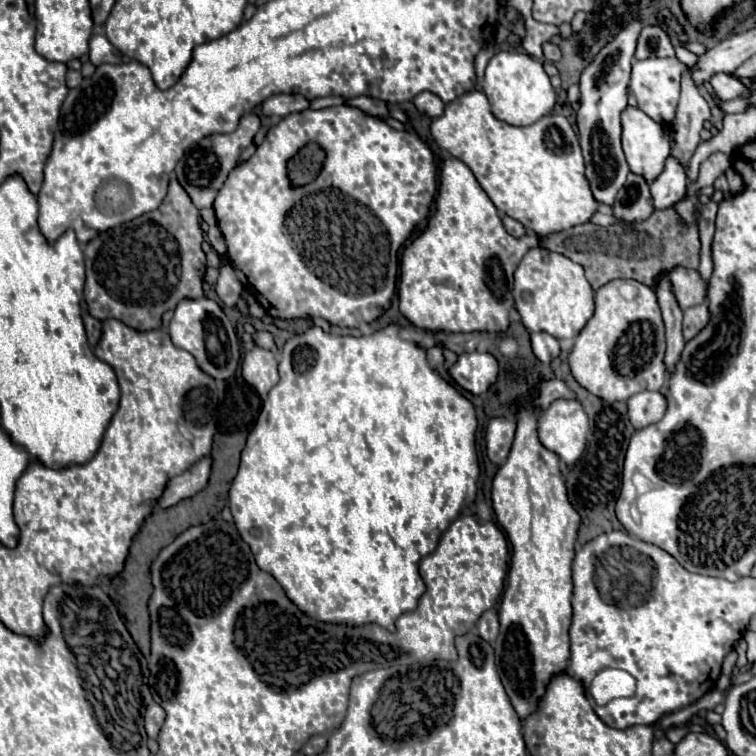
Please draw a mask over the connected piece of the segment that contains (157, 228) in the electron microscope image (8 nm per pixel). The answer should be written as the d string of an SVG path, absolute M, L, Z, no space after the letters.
M175 177L169 181L167 195L159 209L145 213L133 221L127 221L119 227L107 229L85 245L85 303L89 313L99 319L119 319L135 329L157 329L161 327L161 315L165 307L175 307L181 299L203 297L203 275L205 275L205 253L201 249L203 231L199 225L199 211L187 197L185 189L179 185Z

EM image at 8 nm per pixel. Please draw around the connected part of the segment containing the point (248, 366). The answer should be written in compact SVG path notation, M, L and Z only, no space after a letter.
M255 347L245 353L241 363L241 375L243 379L253 385L261 399L267 397L267 391L279 381L277 375L277 361L271 351L265 351L261 347Z

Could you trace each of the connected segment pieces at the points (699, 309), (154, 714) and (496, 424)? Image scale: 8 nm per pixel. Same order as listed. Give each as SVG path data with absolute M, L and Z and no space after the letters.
M705 303L685 309L685 317L683 317L683 335L685 335L685 341L693 339L707 325L707 319L709 319L709 309L707 309Z
M149 703L147 705L147 711L145 711L145 731L151 739L157 737L161 725L163 725L163 719L165 719L165 711L157 705L157 703Z
M491 419L485 431L487 443L487 457L497 467L505 463L507 451L511 449L511 439L515 435L515 421L511 419Z

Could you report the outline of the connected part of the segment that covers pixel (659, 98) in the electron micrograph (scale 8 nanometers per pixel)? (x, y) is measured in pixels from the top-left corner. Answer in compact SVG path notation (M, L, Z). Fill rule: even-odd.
M651 57L651 59L643 59L643 61L635 61L633 69L631 69L631 79L629 79L629 91L635 95L637 99L637 107L641 111L645 111L653 121L671 127L673 119L675 119L675 109L679 103L679 79L683 73L683 63L677 61L677 57Z

